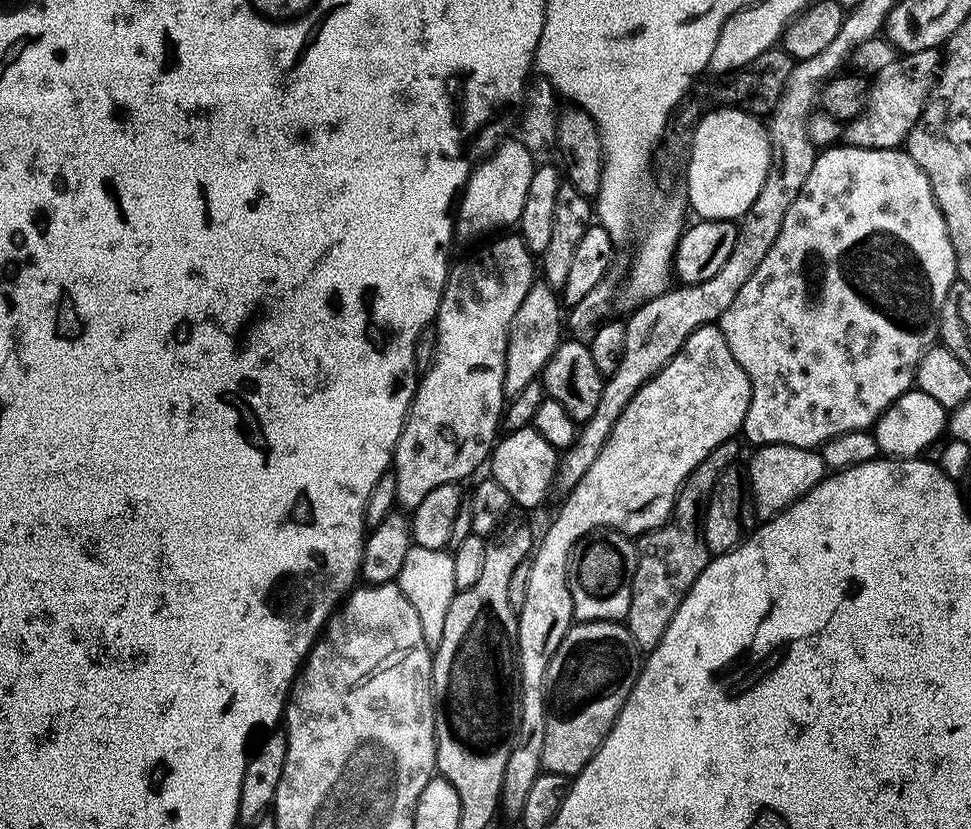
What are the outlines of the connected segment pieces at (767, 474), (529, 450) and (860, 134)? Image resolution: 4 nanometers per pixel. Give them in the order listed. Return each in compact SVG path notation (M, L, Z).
M766 446L756 448L753 453L752 464L747 465L747 470L756 499L757 521L767 522L780 516L826 479L824 457L819 451L794 446Z
M535 427L523 428L507 433L492 449L490 476L498 482L498 486L506 489L506 494L510 494L517 509L540 508L547 502L552 488L554 492L557 487L556 476L560 472L560 458L558 449L550 446L550 442L546 442L546 438L542 438L542 434L538 434Z
M939 51L914 53L909 55L906 64L912 67L912 72L897 71L889 75L883 81L884 84L875 89L872 97L872 105L868 108L868 113L862 118L851 121L844 131L843 143L849 148L865 148L866 150L900 150L905 147L918 122L922 119L925 112L929 111L930 101L938 87L938 81L942 76L942 56Z

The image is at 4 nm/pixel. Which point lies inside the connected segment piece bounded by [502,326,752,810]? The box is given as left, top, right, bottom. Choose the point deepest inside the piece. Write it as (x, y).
(700, 399)

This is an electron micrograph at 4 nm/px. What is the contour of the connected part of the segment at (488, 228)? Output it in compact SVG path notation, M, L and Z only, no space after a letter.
M512 138L501 144L468 179L468 186L463 189L458 215L454 220L455 235L476 240L479 236L491 237L515 229L522 218L526 194L530 194L530 182L534 182L537 167L537 157L519 139Z

